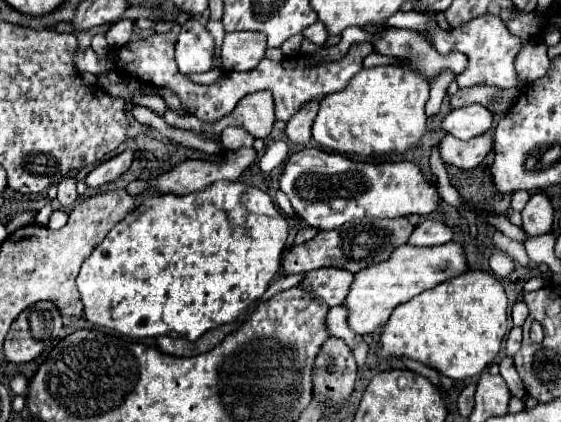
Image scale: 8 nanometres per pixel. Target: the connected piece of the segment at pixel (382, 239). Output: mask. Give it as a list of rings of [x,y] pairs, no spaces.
[[[363,219],[363,221],[349,221],[347,225],[341,225],[339,229],[331,229],[331,231],[319,231],[317,237],[313,237],[307,243],[301,245],[293,245],[283,253],[283,269],[287,275],[295,275],[295,273],[309,273],[313,269],[319,267],[341,267],[353,273],[359,273],[363,269],[367,269],[367,265],[375,265],[379,261],[387,261],[387,257],[391,257],[391,253],[399,247],[407,243],[407,237],[413,233],[413,225],[407,219]]]

